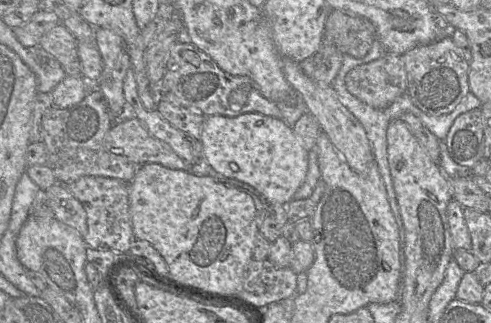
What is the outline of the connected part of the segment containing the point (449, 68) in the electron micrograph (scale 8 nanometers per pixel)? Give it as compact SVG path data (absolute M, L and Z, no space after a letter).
M450 36L418 45L402 55L407 74L407 90L412 102L431 116L441 116L452 112L460 101L470 92L468 72L470 61L458 48Z

